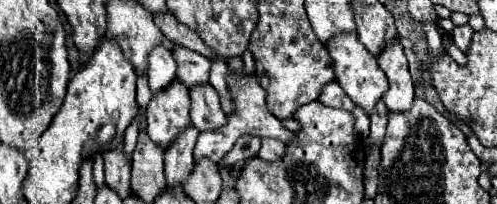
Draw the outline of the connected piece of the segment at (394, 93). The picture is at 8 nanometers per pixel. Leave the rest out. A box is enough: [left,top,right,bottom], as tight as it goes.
[379,39,415,113]

